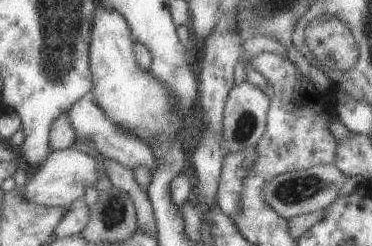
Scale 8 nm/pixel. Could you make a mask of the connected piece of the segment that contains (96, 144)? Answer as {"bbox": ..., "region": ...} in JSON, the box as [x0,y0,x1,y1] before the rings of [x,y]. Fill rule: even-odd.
{"bbox":[65,91,155,172],"region":[[[87,91],[77,102],[74,102],[65,112],[66,119],[74,130],[77,141],[86,141],[95,153],[106,159],[118,162],[130,171],[137,167],[145,167],[153,172],[155,161],[153,151],[147,142],[141,142],[129,134],[121,134],[121,130],[103,114],[103,111],[92,101],[91,91]]]}

